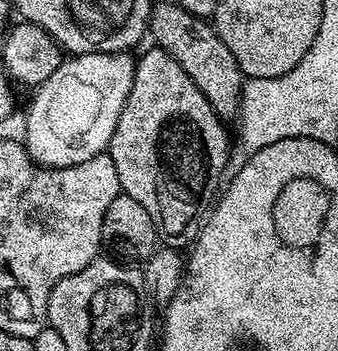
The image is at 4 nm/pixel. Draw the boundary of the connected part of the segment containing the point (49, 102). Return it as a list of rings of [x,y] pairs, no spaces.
[[[123,51],[70,54],[62,58],[55,73],[32,92],[33,100],[25,115],[23,142],[33,161],[40,167],[70,167],[102,154],[115,133],[115,125],[119,125],[119,113],[123,113],[123,105],[131,93],[136,68],[134,56]]]

